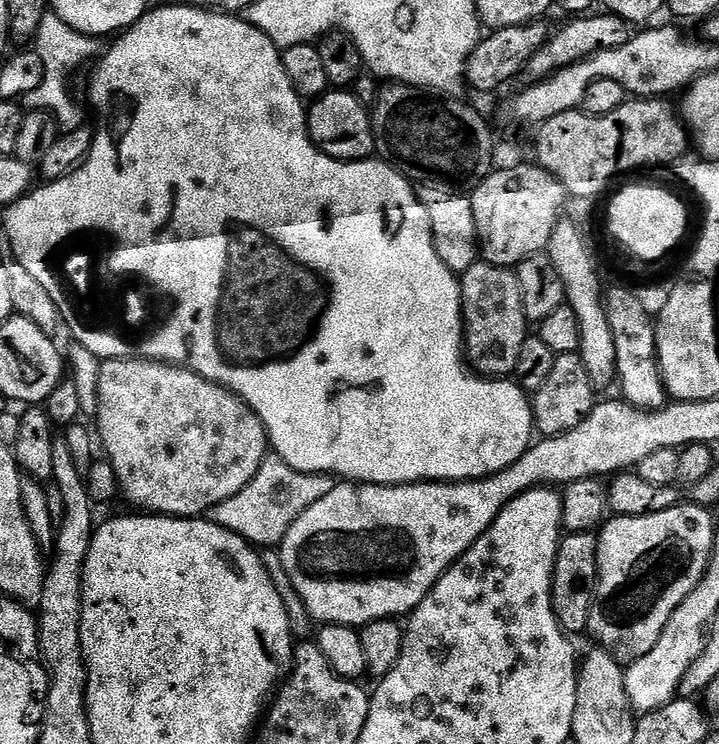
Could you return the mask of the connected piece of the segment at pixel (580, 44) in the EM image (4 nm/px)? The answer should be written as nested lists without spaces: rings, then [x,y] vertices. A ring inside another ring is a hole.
[[[589,14],[569,19],[568,25],[557,36],[556,33],[549,35],[542,50],[538,50],[538,54],[534,54],[534,58],[530,58],[530,62],[526,62],[523,72],[518,77],[519,83],[522,82],[521,85],[524,88],[533,88],[536,84],[541,84],[542,81],[550,80],[553,76],[558,75],[563,68],[581,64],[583,60],[588,60],[592,56],[598,55],[599,52],[609,52],[626,46],[626,42],[630,38],[628,21],[611,14],[596,15]]]

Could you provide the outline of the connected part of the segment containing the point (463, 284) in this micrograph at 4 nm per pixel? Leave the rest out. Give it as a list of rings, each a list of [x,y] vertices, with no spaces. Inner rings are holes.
[[[478,262],[463,272],[459,282],[467,363],[484,378],[511,377],[518,366],[518,354],[522,354],[524,341],[530,335],[530,321],[524,317],[520,297],[519,275],[506,268]]]

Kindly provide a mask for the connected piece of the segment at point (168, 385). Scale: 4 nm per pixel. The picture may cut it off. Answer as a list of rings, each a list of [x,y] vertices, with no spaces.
[[[141,358],[141,360],[107,360],[105,359],[100,365],[100,377],[98,378],[98,402],[99,406],[96,408],[94,416],[96,419],[96,424],[98,426],[98,434],[100,440],[104,446],[110,467],[112,468],[114,474],[116,475],[116,483],[118,485],[119,491],[122,496],[125,496],[130,503],[133,504],[133,509],[143,510],[148,514],[155,514],[157,516],[178,516],[181,518],[200,518],[205,515],[205,513],[210,510],[211,507],[218,506],[219,503],[226,502],[227,499],[234,497],[240,490],[247,486],[248,483],[258,474],[259,468],[262,466],[264,460],[269,455],[270,445],[268,442],[268,436],[264,432],[264,427],[262,422],[256,417],[251,410],[241,402],[237,396],[233,396],[231,392],[227,392],[226,389],[218,387],[217,384],[212,384],[209,380],[203,380],[196,372],[193,372],[190,368],[186,366],[177,366],[175,364],[166,364],[163,362],[157,362],[155,360],[150,360],[147,358]]]

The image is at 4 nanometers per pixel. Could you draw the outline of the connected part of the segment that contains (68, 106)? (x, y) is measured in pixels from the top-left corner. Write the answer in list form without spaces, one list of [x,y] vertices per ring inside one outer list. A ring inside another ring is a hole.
[[[55,14],[44,16],[34,39],[34,51],[42,58],[45,74],[36,90],[23,96],[23,107],[27,111],[48,112],[56,120],[57,129],[61,133],[85,127],[84,112],[72,101],[72,92],[68,89],[68,75],[78,71],[83,64],[91,65],[101,55],[100,44],[97,37],[74,30],[62,17]]]

